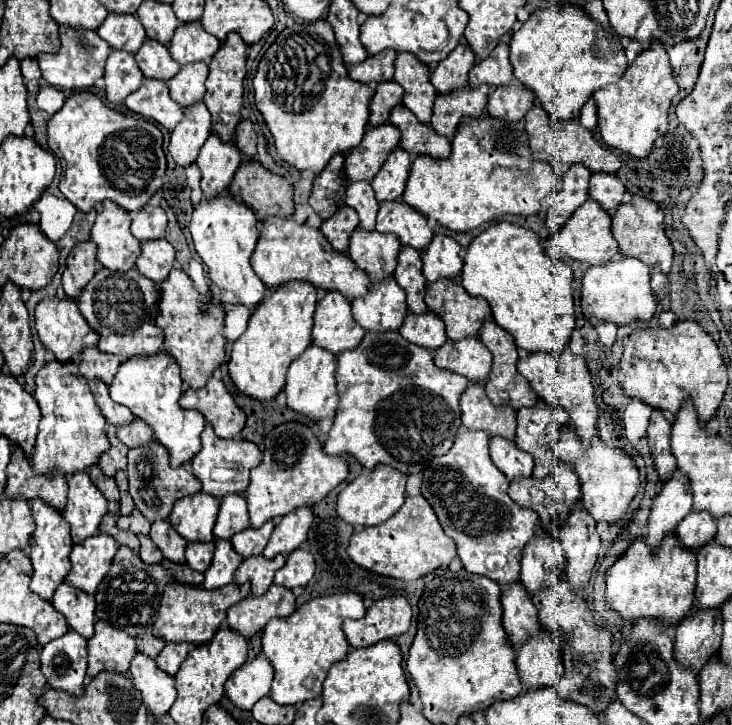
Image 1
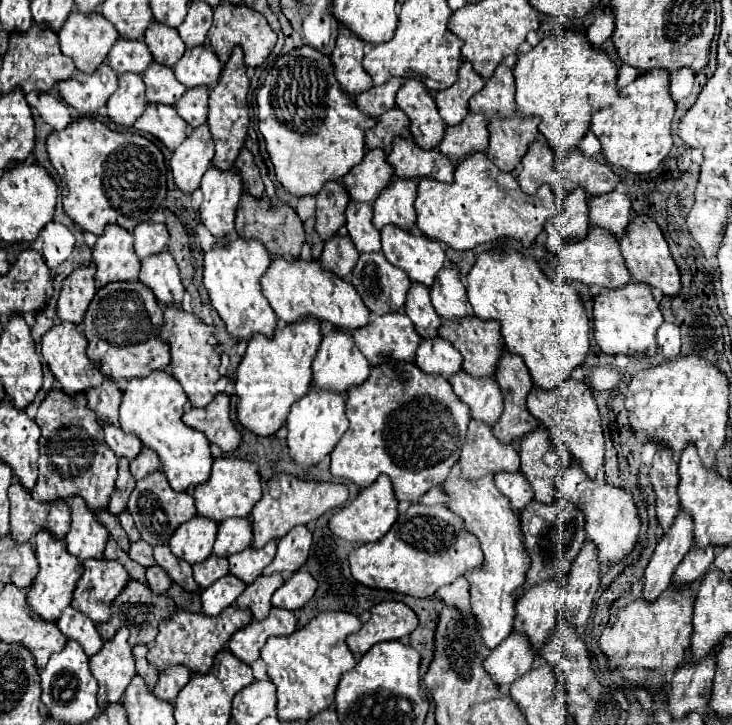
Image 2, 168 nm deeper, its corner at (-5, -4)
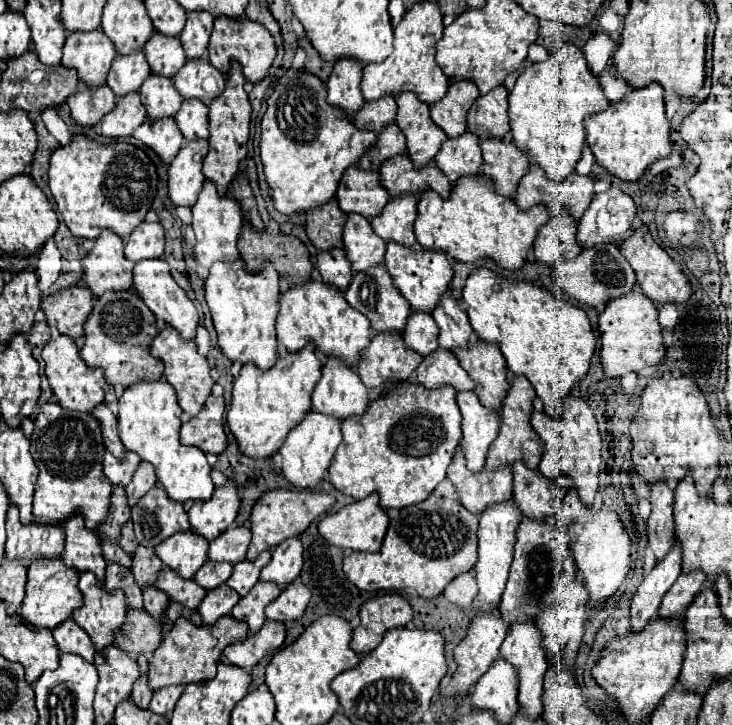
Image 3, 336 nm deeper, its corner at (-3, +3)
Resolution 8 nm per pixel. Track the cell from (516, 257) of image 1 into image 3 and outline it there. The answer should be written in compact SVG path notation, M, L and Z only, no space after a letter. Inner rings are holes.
M478 267L468 275L462 299L476 335L484 341L500 343L500 351L508 363L508 369L514 375L526 375L536 389L536 395L542 399L546 413L552 415L552 419L560 419L560 407L566 395L570 393L572 385L586 375L596 349L596 339L586 311L570 301L556 299L548 289L538 287L532 281L508 281L488 267Z

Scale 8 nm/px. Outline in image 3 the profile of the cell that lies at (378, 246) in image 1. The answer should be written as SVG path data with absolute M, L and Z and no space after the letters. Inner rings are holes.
M384 263L368 267L366 271L354 273L352 283L348 285L348 291L344 295L348 303L352 303L352 307L356 307L360 313L364 313L370 319L370 325L376 331L404 331L406 317L410 315L410 307L404 295L400 295L400 291L392 283L392 275L386 271Z

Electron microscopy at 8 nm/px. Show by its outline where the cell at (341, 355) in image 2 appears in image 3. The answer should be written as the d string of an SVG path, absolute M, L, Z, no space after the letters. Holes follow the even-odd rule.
M330 355L312 393L312 407L316 411L338 415L338 419L346 419L362 413L368 407L368 401L368 389L356 367L348 367L344 359Z

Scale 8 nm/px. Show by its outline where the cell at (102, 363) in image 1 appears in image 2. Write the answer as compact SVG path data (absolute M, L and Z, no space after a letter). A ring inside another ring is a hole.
M106 378L100 388L88 390L86 396L88 396L90 410L96 412L100 422L120 426L120 422L118 422L118 408L120 408L122 394L118 390L118 384L112 378Z

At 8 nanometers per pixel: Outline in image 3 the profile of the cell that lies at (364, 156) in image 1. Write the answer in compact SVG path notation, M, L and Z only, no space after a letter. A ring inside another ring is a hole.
M352 165L340 179L336 199L344 213L360 213L370 219L382 211L382 207L390 201L390 195L384 191L378 171L366 171Z

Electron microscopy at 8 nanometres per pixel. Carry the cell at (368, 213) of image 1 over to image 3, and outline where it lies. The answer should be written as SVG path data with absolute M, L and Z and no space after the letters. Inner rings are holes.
M348 213L344 225L344 249L354 271L364 271L370 265L382 263L386 253L386 241L380 239L366 217Z

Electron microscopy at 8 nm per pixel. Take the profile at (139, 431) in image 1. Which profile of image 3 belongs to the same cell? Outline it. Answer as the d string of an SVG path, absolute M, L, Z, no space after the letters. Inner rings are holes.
M142 461L142 463L138 465L138 469L136 469L136 473L134 473L132 481L130 481L130 483L128 483L128 487L126 487L130 507L132 507L132 505L136 503L136 499L138 499L140 495L144 495L144 493L154 485L154 483L156 483L156 473L154 473L152 463Z

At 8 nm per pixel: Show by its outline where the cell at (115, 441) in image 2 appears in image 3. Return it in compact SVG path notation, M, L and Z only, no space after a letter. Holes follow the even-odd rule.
M112 451L104 453L104 475L112 481L112 485L128 485L136 467L140 463L140 455L136 451L124 451L124 459L118 459Z

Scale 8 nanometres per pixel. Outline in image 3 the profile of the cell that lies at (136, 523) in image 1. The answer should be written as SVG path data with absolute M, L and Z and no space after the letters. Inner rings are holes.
M138 545L136 553L132 557L132 573L136 575L136 581L140 583L140 587L156 581L160 565L162 565L162 561L154 555L152 549Z

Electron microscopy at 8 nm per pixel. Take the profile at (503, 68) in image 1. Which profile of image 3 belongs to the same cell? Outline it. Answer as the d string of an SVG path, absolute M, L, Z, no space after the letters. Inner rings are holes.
M504 85L480 95L468 113L468 129L472 129L472 133L476 133L480 139L504 137L510 131L506 97L508 89Z

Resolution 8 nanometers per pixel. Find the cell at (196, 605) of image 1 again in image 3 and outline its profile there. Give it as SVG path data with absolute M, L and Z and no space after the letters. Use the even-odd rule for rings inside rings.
M232 615L220 617L214 625L194 625L184 617L178 617L178 621L162 633L160 647L150 655L148 661L148 681L150 687L160 689L166 685L188 685L198 681L208 681L216 675L216 663L222 657L222 651L226 645L246 639L248 625L234 619Z

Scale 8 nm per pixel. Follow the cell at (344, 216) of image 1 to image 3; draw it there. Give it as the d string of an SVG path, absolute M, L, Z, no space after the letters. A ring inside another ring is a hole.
M332 247L330 251L318 253L318 271L322 275L324 283L340 287L340 291L346 291L348 283L352 281L352 269L350 259L346 257L342 247Z

